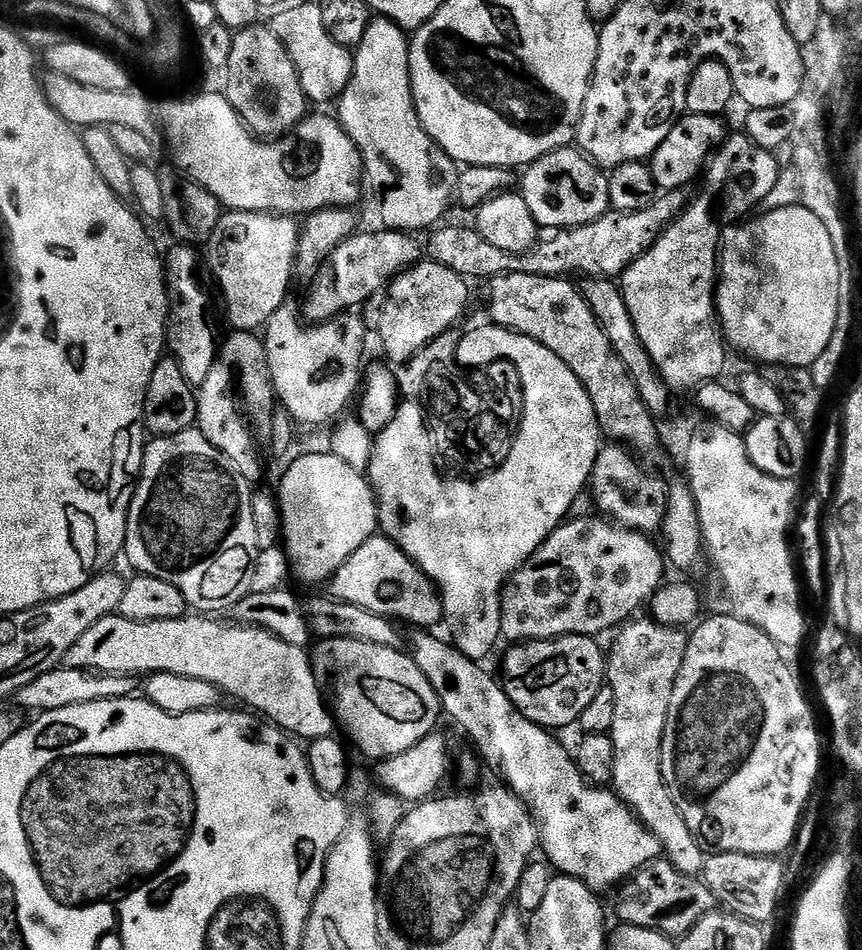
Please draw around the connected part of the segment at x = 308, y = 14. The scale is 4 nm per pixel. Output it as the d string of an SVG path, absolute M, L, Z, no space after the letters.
M319 3L292 4L289 8L282 8L271 13L273 16L270 27L273 34L282 42L282 46L286 46L286 54L290 54L298 70L302 90L313 105L328 104L331 100L332 103L339 101L352 77L353 53L347 48L338 46L338 42L330 38L330 33L322 23Z

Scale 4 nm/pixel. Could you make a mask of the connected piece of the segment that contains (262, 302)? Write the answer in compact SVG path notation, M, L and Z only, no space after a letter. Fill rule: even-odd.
M231 210L221 215L216 229L206 240L206 267L218 285L223 311L224 308L228 311L228 320L235 331L255 333L263 329L274 310L289 299L288 287L292 284L292 272L297 269L299 241L300 228L293 217Z

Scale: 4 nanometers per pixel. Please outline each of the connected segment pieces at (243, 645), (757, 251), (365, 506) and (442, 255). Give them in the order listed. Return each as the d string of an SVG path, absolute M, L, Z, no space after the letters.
M113 614L102 618L102 622L94 622L94 626L90 626L90 630L86 630L86 634L82 634L82 638L74 642L74 646L70 646L70 650L64 655L64 664L70 668L113 672L119 676L136 676L140 672L182 674L182 678L194 678L203 684L211 684L213 688L220 689L225 697L233 696L234 699L241 700L245 709L259 714L265 721L301 741L311 742L333 735L334 717L316 682L316 675L312 673L309 653L298 646L282 642L280 638L261 628L227 623L223 624L220 618L209 618L204 614L185 614L176 620L162 622L134 622Z
M779 208L773 212L764 212L763 214L760 214L760 217L758 217L757 220L751 220L752 219L749 219L747 222L741 223L739 226L732 226L736 228L725 227L720 238L720 246L718 249L718 279L716 282L716 315L718 317L718 323L722 329L722 335L731 347L733 344L742 355L749 356L752 360L761 360L761 365L784 365L786 367L807 368L816 361L818 354L822 354L822 350L826 350L826 346L830 346L830 338L834 334L835 322L838 319L839 262L842 259L841 253L836 253L839 252L838 245L836 245L830 238L830 230L826 230L822 218L818 218L818 214L810 214L810 210L806 210L805 208Z
M324 452L298 457L285 470L278 491L282 547L288 553L291 575L304 584L331 581L346 558L378 528L376 493L365 473L346 466L342 458Z
M684 190L661 191L646 210L610 210L602 218L586 226L557 231L549 235L552 236L549 240L541 239L528 251L521 253L498 250L498 246L486 242L486 238L482 238L482 234L476 231L475 227L463 228L460 224L445 223L431 233L433 236L429 238L428 244L426 240L426 252L435 264L454 270L469 282L490 282L495 276L505 276L508 272L561 278L577 278L576 276L580 275L584 278L616 278L642 253L650 250L650 246L654 246L658 237L663 236L665 228L689 203L688 194Z

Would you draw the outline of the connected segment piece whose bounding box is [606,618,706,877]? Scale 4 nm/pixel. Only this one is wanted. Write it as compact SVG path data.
M633 618L627 621L615 633L615 636L617 636L616 641L612 644L612 649L609 647L606 652L606 686L610 690L614 690L614 726L610 733L614 742L614 774L612 775L611 787L614 789L616 795L620 797L621 801L631 808L632 813L660 839L660 846L666 859L682 874L699 877L704 870L704 861L706 859L705 849L702 847L700 841L697 840L695 834L690 830L690 826L686 826L686 818L682 818L678 806L674 806L674 798L670 798L670 790L662 778L662 738L666 734L666 718L670 714L670 698L674 698L674 682L678 682L678 670L682 670L682 658L686 658L689 633L683 628L671 628L651 618L645 618L645 620L640 619Z

